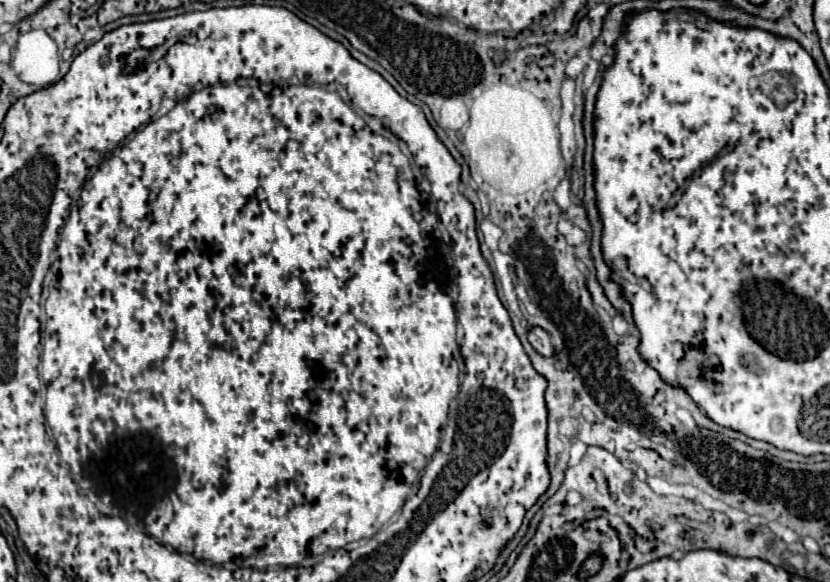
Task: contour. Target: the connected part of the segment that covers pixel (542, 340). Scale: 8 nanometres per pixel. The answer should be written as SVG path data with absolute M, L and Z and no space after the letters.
M533 328L533 330L529 332L529 342L531 342L531 346L533 346L541 356L553 356L553 354L555 354L555 350L553 350L553 346L551 346L549 334L547 334L545 330L541 330L541 328Z

